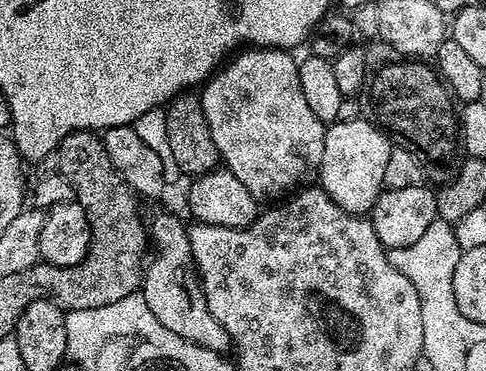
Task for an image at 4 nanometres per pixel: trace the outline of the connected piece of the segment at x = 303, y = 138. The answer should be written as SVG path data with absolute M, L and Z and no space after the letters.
M243 49L215 70L200 90L204 120L208 120L212 140L216 140L221 165L230 170L232 176L236 176L236 180L240 180L240 184L244 184L244 188L248 188L248 192L259 200L274 198L282 193L285 195L301 187L310 180L305 178L313 174L315 177L319 173L324 156L327 123L321 122L312 113L312 108L308 108L308 100L304 100L304 88L300 88L299 59L294 56L284 50Z

